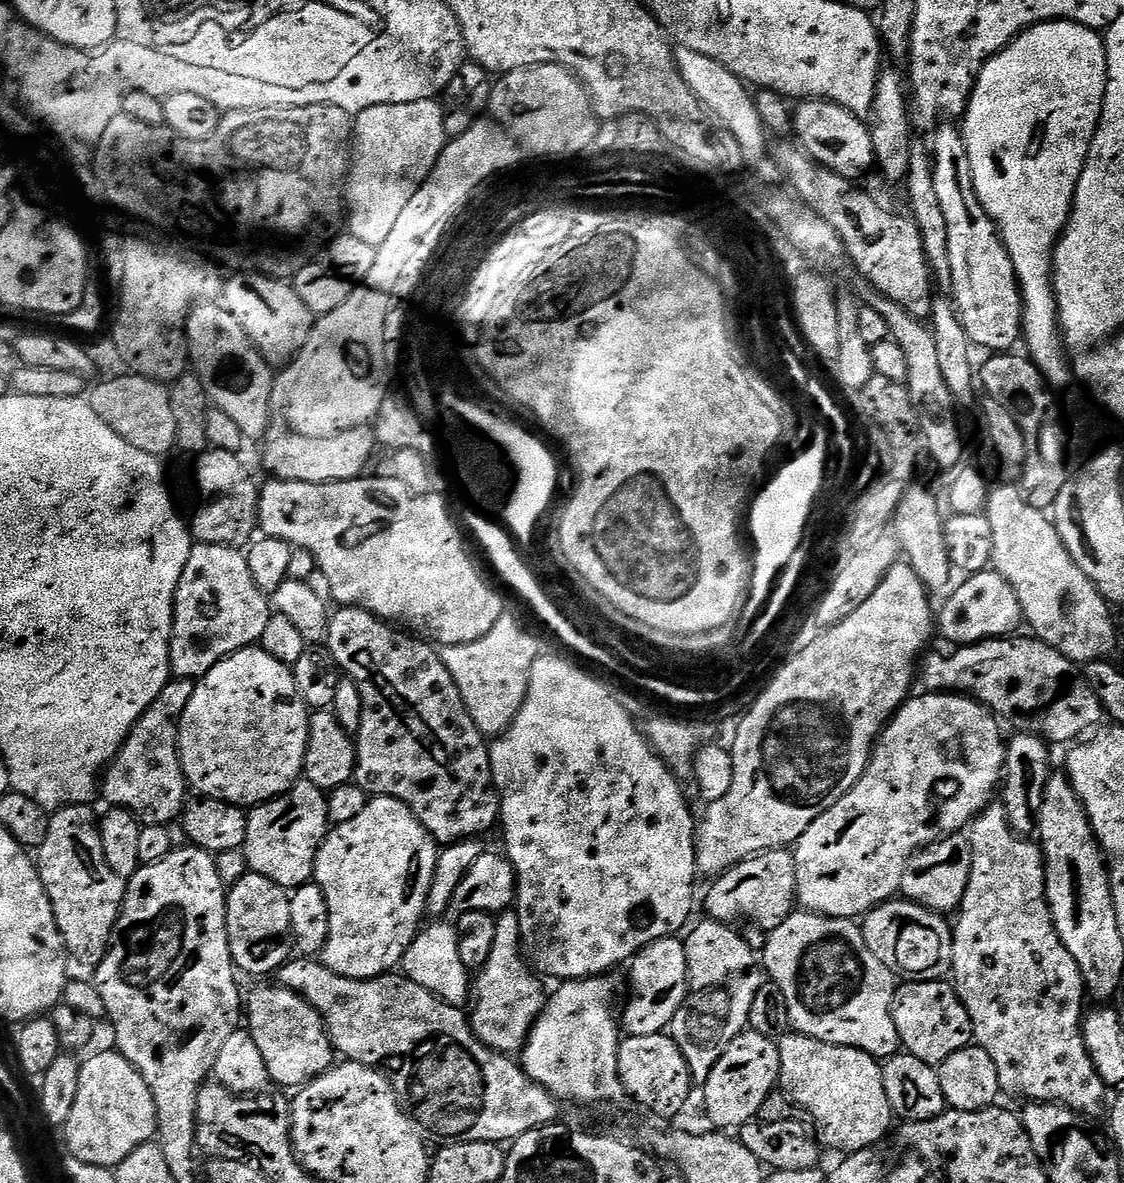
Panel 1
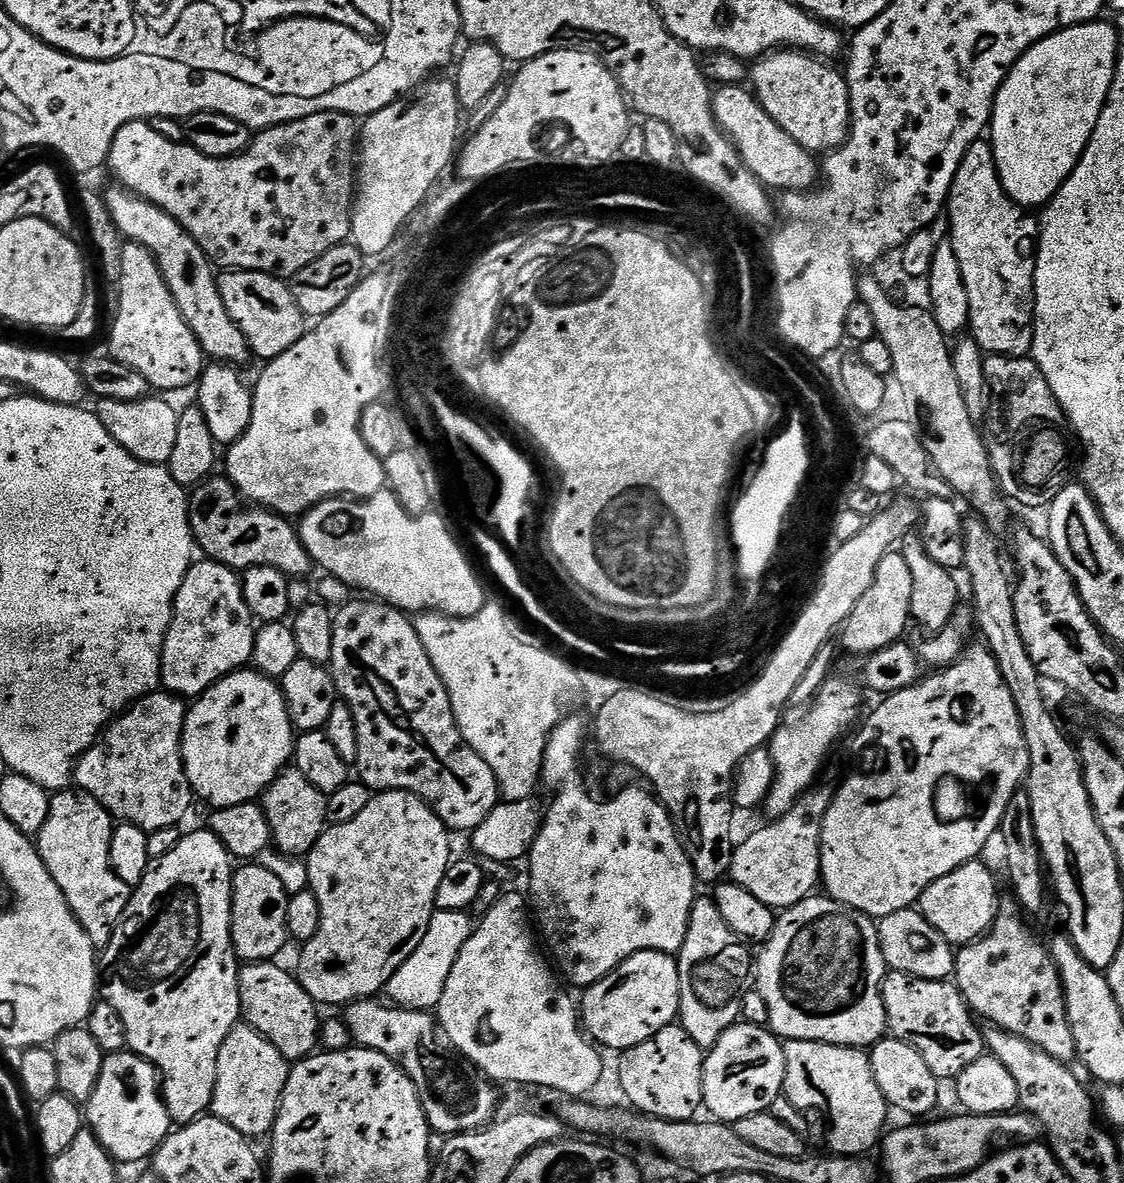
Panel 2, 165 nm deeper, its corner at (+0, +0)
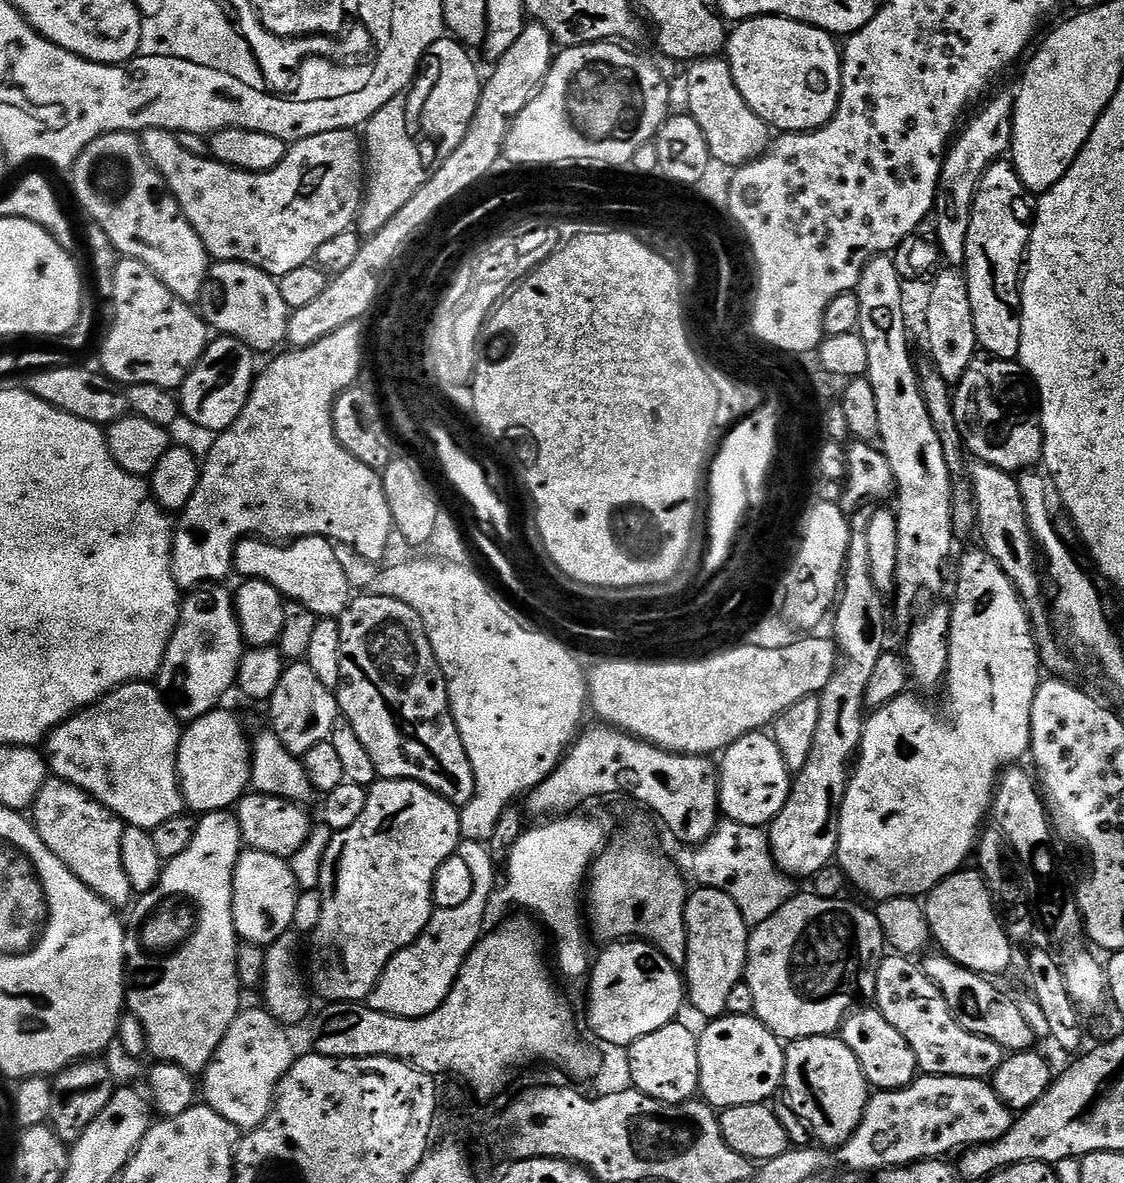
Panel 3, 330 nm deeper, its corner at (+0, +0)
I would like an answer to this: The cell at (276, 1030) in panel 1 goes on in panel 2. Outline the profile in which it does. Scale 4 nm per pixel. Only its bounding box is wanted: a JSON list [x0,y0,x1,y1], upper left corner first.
[240,962,322,1062]

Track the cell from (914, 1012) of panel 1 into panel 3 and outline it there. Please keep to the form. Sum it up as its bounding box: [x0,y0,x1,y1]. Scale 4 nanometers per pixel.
[875,954,1004,1080]

